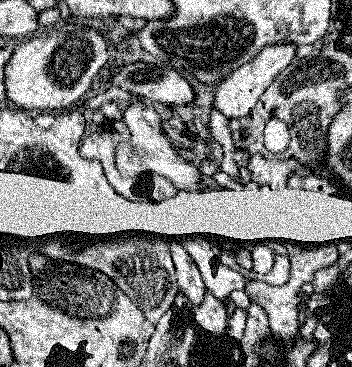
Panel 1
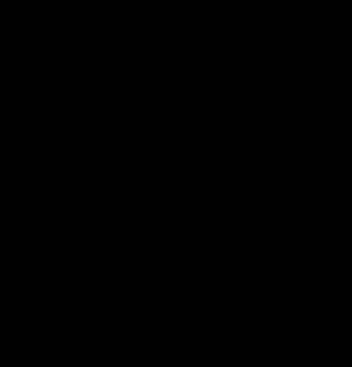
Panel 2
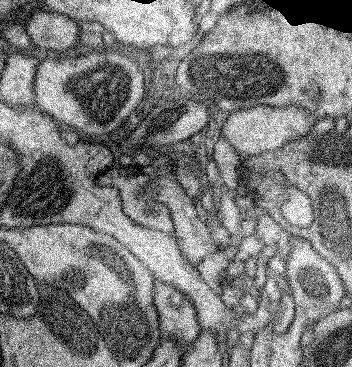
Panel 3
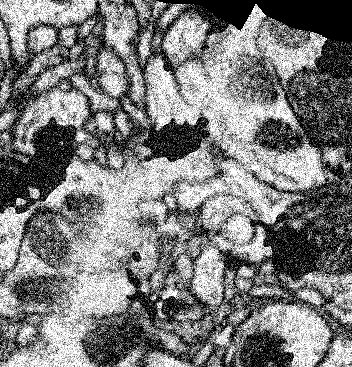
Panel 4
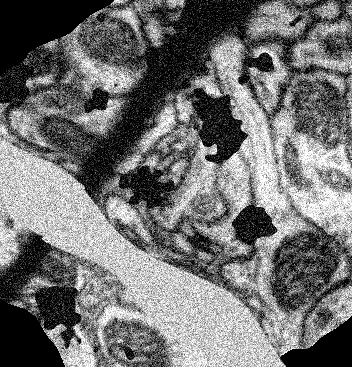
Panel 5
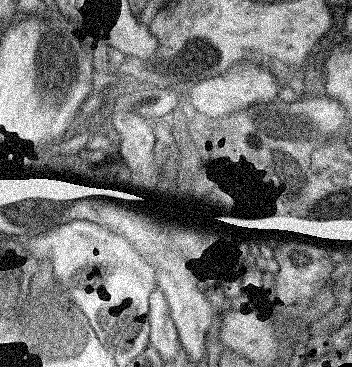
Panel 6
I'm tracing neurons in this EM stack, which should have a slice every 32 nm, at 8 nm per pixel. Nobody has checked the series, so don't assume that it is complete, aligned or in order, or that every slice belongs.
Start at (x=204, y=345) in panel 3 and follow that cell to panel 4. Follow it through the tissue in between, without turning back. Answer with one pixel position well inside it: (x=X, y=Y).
(x=184, y=37)

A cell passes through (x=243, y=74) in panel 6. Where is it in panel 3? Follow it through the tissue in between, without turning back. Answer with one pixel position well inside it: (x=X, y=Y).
(x=266, y=129)

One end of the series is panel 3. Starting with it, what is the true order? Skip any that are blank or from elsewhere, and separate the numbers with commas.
3, 5, 1, 6, 4

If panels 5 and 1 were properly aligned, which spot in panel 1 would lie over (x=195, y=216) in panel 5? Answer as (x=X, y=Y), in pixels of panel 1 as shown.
(x=130, y=141)

